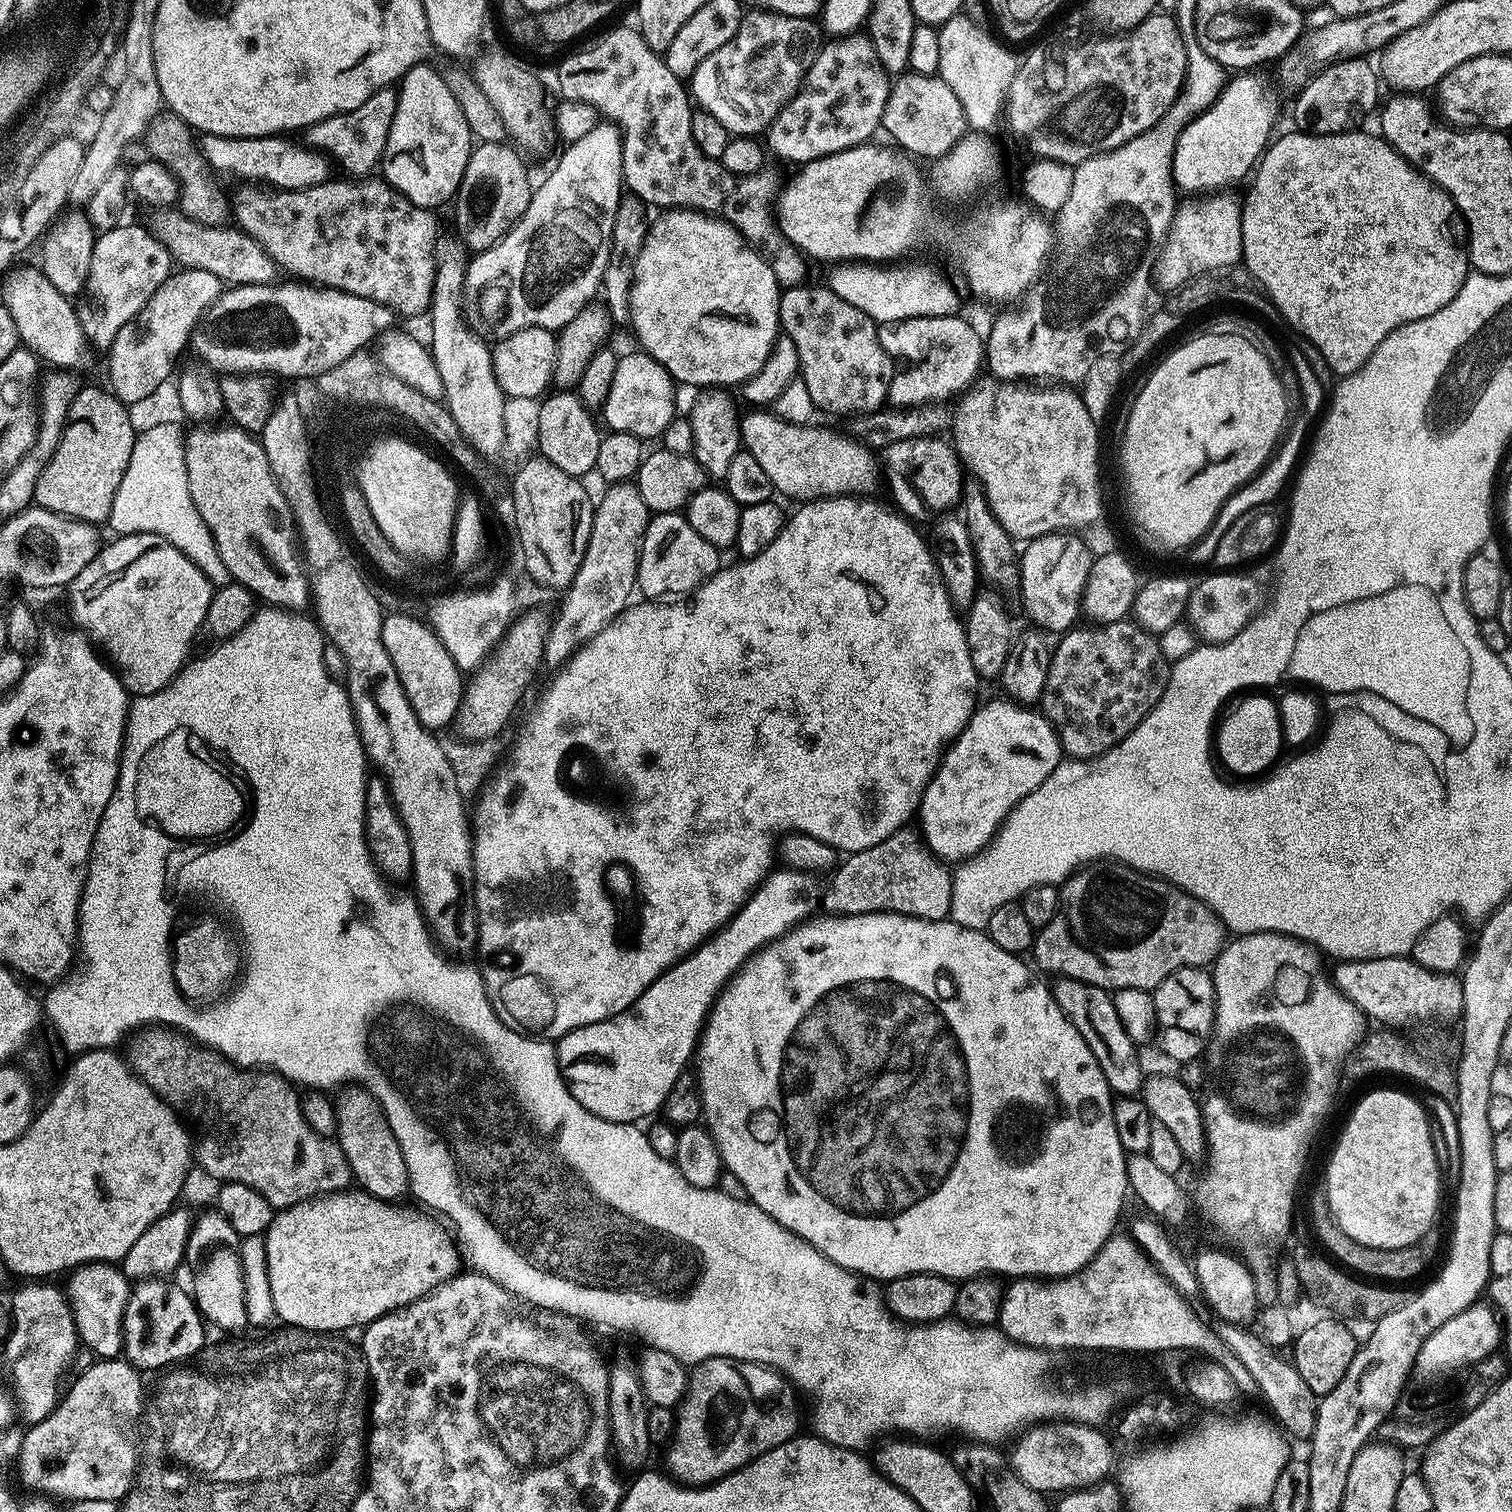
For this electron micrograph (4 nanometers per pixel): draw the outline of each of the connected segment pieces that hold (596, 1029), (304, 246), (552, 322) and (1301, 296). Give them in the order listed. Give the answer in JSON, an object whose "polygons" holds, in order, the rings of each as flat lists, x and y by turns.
{"polygons":[[[773,870,768,873,768,877,762,881,760,885,753,892,752,897,747,900,743,908,716,933,715,936,704,941,695,952,690,953,690,955,684,957,683,960,679,960,673,968,666,970,652,983,645,992,636,999,636,1001,628,1007,622,1014,617,1016,611,1016,606,1018,602,1022,594,1022,590,1026,582,1026,578,1030,574,1030,570,1034,561,1036,558,1043,556,1044,556,1057,558,1058,558,1066,560,1067,560,1072,564,1075,565,1081,567,1081,567,1086,570,1091,574,1094,574,1098,578,1098,578,1102,586,1110,590,1110,590,1114,594,1114,598,1118,606,1118,606,1122,618,1122,619,1124,636,1124,637,1122,647,1121,649,1118,647,1116,652,1116,663,1109,666,1098,670,1094,670,1090,674,1086,674,1082,678,1082,678,1078,685,1075,687,1066,689,1067,690,1061,693,1059,694,1053,696,1051,696,1046,700,1033,702,1031,703,1024,708,1018,708,1013,712,1009,713,1002,716,1001,717,996,721,988,731,979,733,973,737,968,756,950,758,947,763,947,764,944,775,939,779,935,783,935,784,932,788,930,791,926,798,924,806,920,811,912,808,912,812,908,812,892,808,889,808,884,806,881,805,873,795,872,791,870,783,870,784,872,779,872,779,870]],[[336,178,328,179,325,184,310,186,302,190,290,190,289,188,274,188,271,186,254,186,258,188,244,188,237,194,236,200,231,201,230,212,240,231,246,233,250,238,254,238,270,254,270,258,275,262,277,269,289,272,289,277,300,282,307,282,313,286,322,288,336,288,340,292,349,292,362,298,370,298,375,304,386,306,391,312,395,312,397,317,420,316,429,311,432,307,432,292,434,291,434,280,436,278,436,263,438,261,438,247,436,243,440,240,440,224,436,221,437,213,430,208,414,206,397,188,388,185,388,181,383,178]],[[601,122,590,130,590,134,585,134,575,142,567,145,568,149,560,156,560,161,552,168,552,173,545,178,541,184,537,183,534,188,534,196,537,201,548,200,544,208,539,208,535,203,526,206,526,214,516,223,509,232,500,239,494,246,490,246,484,252,477,252,467,261,464,273,464,297,462,301,462,313,465,321,470,325,471,331,481,338,503,338,514,334,523,328,547,328,549,330,559,330,565,328,585,306,593,303,601,291,603,274,606,270,610,257,611,235,614,229,614,218,618,211,622,189,624,183,624,133,620,125,616,122]],[[1291,130,1285,136,1277,135,1275,139,1269,143,1268,147,1264,149,1264,155,1260,157,1255,169,1254,177,1256,178,1252,182,1252,189,1248,192,1248,200,1243,201,1242,211,1240,217,1242,218,1242,250,1240,251,1242,257,1243,267,1248,267,1248,272,1257,280,1259,287,1263,289,1267,297,1272,300,1274,306,1280,311,1281,321,1286,325,1289,324,1296,332,1301,332,1303,339,1313,344,1318,348,1322,357,1326,358,1326,363,1330,370,1340,378,1349,376,1350,373,1358,371,1359,368,1364,367,1364,364,1369,360,1370,354,1374,354,1374,350,1378,350,1378,346,1382,342,1382,338,1386,338,1394,330,1403,328,1405,324,1414,322,1415,320,1426,320,1430,314,1434,314,1442,310,1444,306,1449,304,1454,298,1454,294,1458,294,1458,290,1463,286,1464,280,1470,271,1470,261,1466,255,1465,249,1460,248,1452,241,1452,232,1448,229,1448,223,1451,222,1452,216,1454,217,1454,205,1452,200,1448,197,1448,193,1442,191,1438,185,1429,180,1424,173,1419,172,1409,160,1402,158,1402,154,1398,154,1383,136,1379,134,1373,134,1364,132,1365,130,1353,130,1350,132,1343,132,1342,134,1330,134,1329,136,1315,136,1309,132,1301,132,1299,130]]]}

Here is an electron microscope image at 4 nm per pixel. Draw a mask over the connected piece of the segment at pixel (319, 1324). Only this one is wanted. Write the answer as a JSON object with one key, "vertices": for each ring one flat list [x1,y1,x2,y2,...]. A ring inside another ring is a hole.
{"vertices":[[365,1190,352,1191,328,1192,325,1196,312,1196,309,1200,303,1200,289,1208,281,1208,273,1215,268,1231,263,1234,263,1237,266,1246,266,1266,269,1274,270,1296,273,1299,273,1308,276,1311,275,1319,281,1325,290,1328,301,1328,307,1332,322,1332,325,1334,344,1334,347,1333,344,1332,347,1328,360,1330,367,1326,371,1320,377,1320,379,1316,385,1316,388,1312,394,1312,398,1308,406,1308,409,1304,420,1300,423,1296,427,1296,440,1284,447,1283,448,1280,461,1271,461,1249,458,1247,453,1233,435,1215,429,1214,419,1207,416,1207,417,1209,403,1208,403,1203,380,1200]]}

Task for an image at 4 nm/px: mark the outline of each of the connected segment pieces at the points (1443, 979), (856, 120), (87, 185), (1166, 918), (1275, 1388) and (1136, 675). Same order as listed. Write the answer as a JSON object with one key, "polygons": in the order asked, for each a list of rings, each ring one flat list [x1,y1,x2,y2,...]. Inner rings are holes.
{"polygons":[[[1408,956,1374,958,1373,960,1346,960,1335,965,1334,983,1344,996,1354,1002,1369,1021,1377,1020,1380,1026,1400,1026,1396,1024,1421,1024,1427,1026,1433,1016,1448,1017,1456,1013,1460,1006,1460,988,1457,977,1447,972,1432,972,1422,967]],[[849,34,847,36,842,36,831,41,833,44,825,43,821,47,820,53,816,56,816,61,813,62,811,70,808,71,808,75,804,77,804,82,800,86,800,91,797,92,796,97,787,104,784,109,782,109,779,114,772,120,772,125,766,129,766,139,767,147,776,156,781,156,784,160,789,160,790,163,796,164,795,166,803,166,809,164,811,160,817,160,823,156,829,156,835,152,841,152,847,148,857,148,859,144,867,144,873,139,872,136,881,127,880,119,882,114,886,110,886,98,888,97,888,89,890,87,890,73,884,69,884,66,880,59,874,46,872,45,872,39,868,37,867,34]],[[134,61,128,62,124,69,124,81,121,82,120,89,117,90,116,96,114,92,114,95,109,97,109,104,101,113,100,132,85,149,82,167,78,170,74,185,71,186,71,201,86,202,95,197,99,186,111,177,110,172,115,168,116,162,121,161,123,147,143,135,145,126,161,107,160,87,156,85,155,70,140,68,140,63]],[[1104,862,1099,866,1081,867,1064,881,1060,888,1059,910,1047,926,1035,933,1035,967,1041,973,1057,972,1057,977,1069,976,1109,990,1151,990,1158,987,1174,970,1211,965,1211,960,1215,961,1219,957,1225,943,1226,929,1223,922,1198,898,1167,880,1161,880,1159,876,1136,872,1127,864]],[[1224,1326,1219,1329,1218,1335,1225,1346,1232,1351,1233,1357,1248,1371,1248,1376,1264,1391,1264,1400,1273,1412,1275,1423,1285,1433,1292,1431,1311,1434,1315,1429,1316,1405,1318,1398,1306,1386,1302,1374,1298,1374,1295,1363,1291,1359,1283,1360,1275,1347,1267,1344,1257,1333,1256,1336,1244,1326]],[[1131,619,1084,627,1088,628,1076,626,1063,633,1059,637,1060,645,1051,649,1044,692,1038,701,1056,731,1063,755,1074,760,1093,760,1126,739,1162,698,1170,671,1170,662,1162,654,1159,639]]]}

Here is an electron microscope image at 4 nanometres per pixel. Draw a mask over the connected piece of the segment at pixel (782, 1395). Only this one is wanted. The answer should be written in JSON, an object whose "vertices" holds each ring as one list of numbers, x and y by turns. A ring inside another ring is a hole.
{"vertices":[[711,1356,709,1360,703,1360,701,1364,695,1365,688,1373,688,1389,684,1392,684,1399,680,1401,675,1409,676,1428,673,1429,671,1439,666,1445,669,1468,667,1471,670,1473,671,1479,684,1486,715,1484,722,1477,730,1475,731,1472,736,1472,742,1466,746,1466,754,1458,766,1454,774,1446,782,1446,782,1442,791,1440,793,1436,801,1431,800,1408,796,1405,796,1396,798,1397,797,1389,789,1381,785,1380,776,1369,768,1368,764,1364,755,1364,749,1360,735,1360,729,1356]]}

